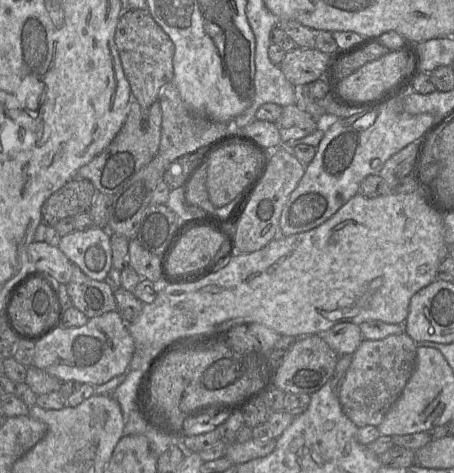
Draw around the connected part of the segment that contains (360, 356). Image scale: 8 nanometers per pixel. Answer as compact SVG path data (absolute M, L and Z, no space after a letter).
M405 332L360 343L339 391L345 415L356 427L378 426L400 396L416 367L416 343Z

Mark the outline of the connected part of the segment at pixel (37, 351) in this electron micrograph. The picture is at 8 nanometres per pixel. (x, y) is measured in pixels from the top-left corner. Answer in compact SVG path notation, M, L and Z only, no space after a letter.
M116 310L90 318L84 326L59 327L35 342L33 365L61 381L101 385L125 374L134 352L135 341Z

